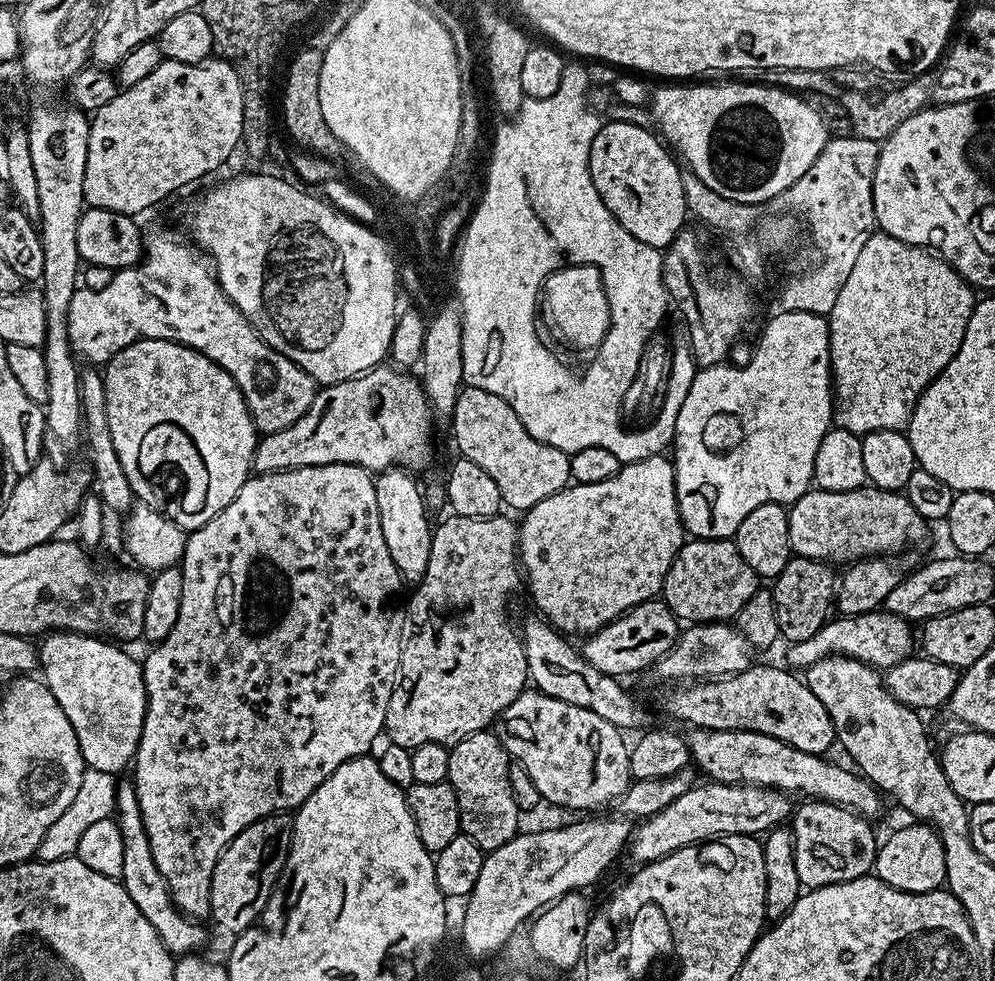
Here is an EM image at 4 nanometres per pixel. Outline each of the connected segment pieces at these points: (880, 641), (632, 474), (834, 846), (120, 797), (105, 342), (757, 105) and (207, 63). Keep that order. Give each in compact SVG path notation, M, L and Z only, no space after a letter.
M877 610L857 616L837 615L829 619L811 638L794 642L785 647L783 663L792 670L807 670L811 664L829 654L853 656L863 664L871 664L877 670L893 668L914 652L914 628L907 620L894 614Z
M667 455L651 456L642 458L633 464L626 464L621 467L614 478L606 478L606 482L594 482L593 484L569 483L568 487L558 490L558 494L550 494L550 498L542 498L533 508L523 513L524 521L521 519L518 524L520 542L518 545L518 560L522 565L523 575L532 583L532 600L536 603L535 611L543 616L553 628L564 634L577 632L580 638L587 637L600 628L605 628L611 620L630 611L638 606L643 600L650 600L661 595L664 579L674 562L674 558L680 552L680 547L686 542L684 523L678 514L678 502L676 501L676 466Z
M812 798L801 808L799 805L791 817L790 827L801 885L811 890L869 875L876 863L878 839L868 824L871 823L865 817L840 804Z
M117 783L116 811L114 819L118 830L122 830L122 881L126 894L134 898L134 906L142 910L146 922L158 930L162 942L173 954L196 954L208 940L208 932L203 923L197 922L193 917L185 916L175 904L168 892L162 874L158 874L158 866L154 866L154 854L150 854L150 842L146 838L146 826L142 822L142 810L138 806L138 794L135 783Z
M156 232L152 237L149 235L143 260L133 268L119 269L102 290L77 287L76 293L70 298L68 340L72 344L73 353L80 358L85 356L92 366L107 365L114 354L139 340L173 340L176 344L198 350L222 366L222 370L226 370L230 378L238 382L248 403L252 421L256 424L256 431L260 434L286 430L286 426L298 422L298 418L310 410L310 402L314 402L318 391L316 379L290 362L286 354L269 346L256 333L242 310L230 302L216 279L213 261L195 243L190 242L187 235L179 236L176 232Z
M742 83L673 84L676 84L673 88L660 88L657 92L655 89L651 93L650 109L655 127L674 149L675 155L691 167L710 190L724 199L736 203L767 205L810 170L829 142L830 128L819 116L819 111L814 110L803 95L786 88Z
M164 58L137 85L117 91L114 102L106 102L106 106L102 106L90 120L84 179L85 205L136 218L139 212L162 203L179 188L218 171L231 158L232 151L241 147L244 139L244 89L231 60L209 58L197 64L187 64Z

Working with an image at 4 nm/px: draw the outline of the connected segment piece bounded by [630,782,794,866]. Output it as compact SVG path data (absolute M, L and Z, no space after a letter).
M703 783L686 790L682 798L674 798L666 810L641 819L635 825L630 837L630 853L637 865L649 864L651 860L660 860L679 848L702 844L718 836L759 837L783 825L793 815L794 804L788 801L791 799L781 789L763 784Z

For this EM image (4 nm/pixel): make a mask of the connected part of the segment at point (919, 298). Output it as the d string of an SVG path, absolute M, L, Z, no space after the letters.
M879 230L859 251L834 308L827 314L830 330L830 362L834 389L834 420L857 434L874 430L907 429L918 411L924 392L958 354L966 334L966 322L976 309L977 293L939 255L917 248Z

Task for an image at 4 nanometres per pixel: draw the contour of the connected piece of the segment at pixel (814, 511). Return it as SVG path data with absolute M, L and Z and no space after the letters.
M865 486L855 488L852 492L831 492L816 488L802 494L788 508L788 533L790 546L797 556L805 556L807 560L833 562L861 561L867 557L883 557L885 554L900 554L907 544L916 544L924 536L926 521L910 506L907 495L900 492L883 492L881 488Z

